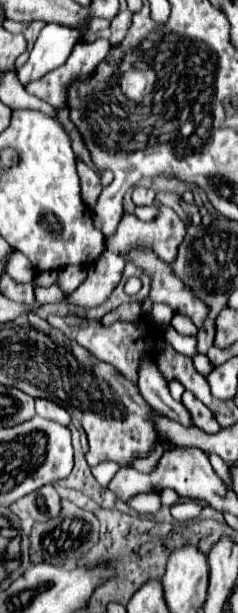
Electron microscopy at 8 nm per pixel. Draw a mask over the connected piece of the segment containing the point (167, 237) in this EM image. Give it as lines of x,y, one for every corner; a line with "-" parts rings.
160,206
160,214
152,222
140,222
138,218
122,218
118,230
108,244
116,244
116,254
128,250
134,244
142,244
154,250
164,262
172,264
178,256
178,246
186,236
186,222
170,208

